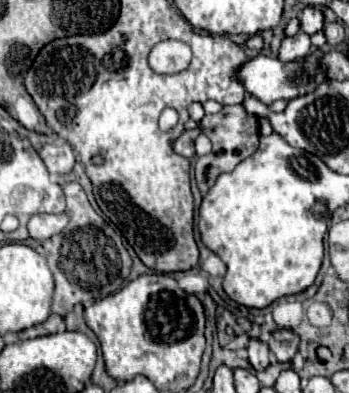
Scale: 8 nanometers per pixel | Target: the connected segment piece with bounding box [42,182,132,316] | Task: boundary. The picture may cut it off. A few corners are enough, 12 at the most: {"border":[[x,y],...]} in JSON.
{"border":[[66,182],[70,222],[42,242],[56,280],[52,314],[120,290],[122,236]]}

